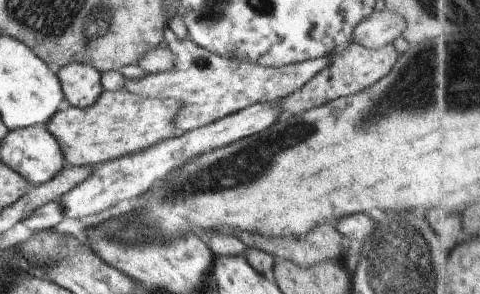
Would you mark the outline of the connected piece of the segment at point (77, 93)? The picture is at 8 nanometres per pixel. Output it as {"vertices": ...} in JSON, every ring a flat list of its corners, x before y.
{"vertices":[[73,62,56,71,66,105,84,108,94,104,104,91,101,72,92,65]]}

